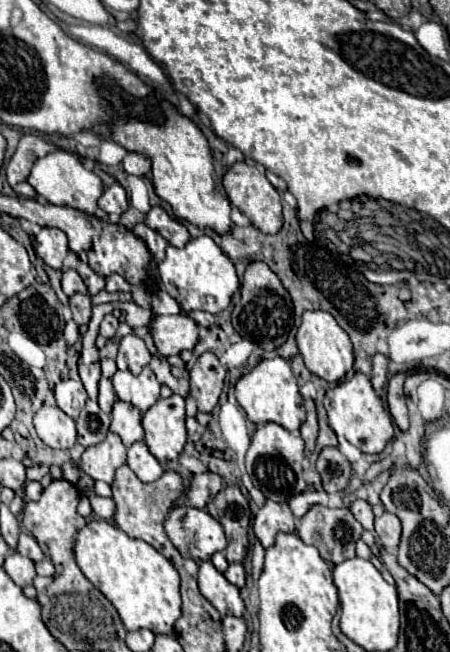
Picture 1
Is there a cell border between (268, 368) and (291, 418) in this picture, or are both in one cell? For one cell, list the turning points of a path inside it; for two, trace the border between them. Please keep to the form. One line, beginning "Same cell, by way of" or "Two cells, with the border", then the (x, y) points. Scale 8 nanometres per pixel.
Same cell, by way of (292, 417)

